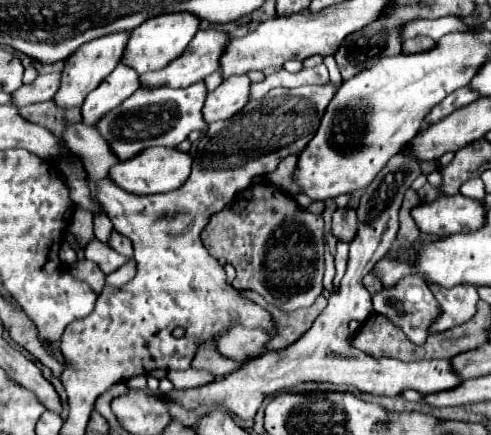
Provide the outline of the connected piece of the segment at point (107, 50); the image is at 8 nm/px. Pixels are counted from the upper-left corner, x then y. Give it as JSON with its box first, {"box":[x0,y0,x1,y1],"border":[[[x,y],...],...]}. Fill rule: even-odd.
{"box":[55,31,129,107],"border":[[[121,31],[121,33],[111,33],[111,35],[103,35],[99,39],[93,39],[89,43],[85,43],[83,47],[79,47],[67,61],[63,67],[63,77],[61,77],[61,91],[57,91],[55,101],[59,107],[81,107],[81,103],[85,101],[87,93],[93,91],[95,87],[99,87],[99,83],[117,67],[117,63],[123,59],[123,51],[125,45],[129,41],[129,31]]]}

